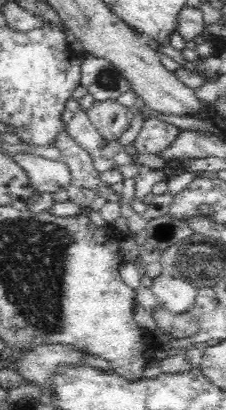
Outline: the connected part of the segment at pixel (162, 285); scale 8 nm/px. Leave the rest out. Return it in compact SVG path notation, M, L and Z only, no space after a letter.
M164 273L153 277L150 288L160 305L175 314L190 311L197 296L194 284Z

